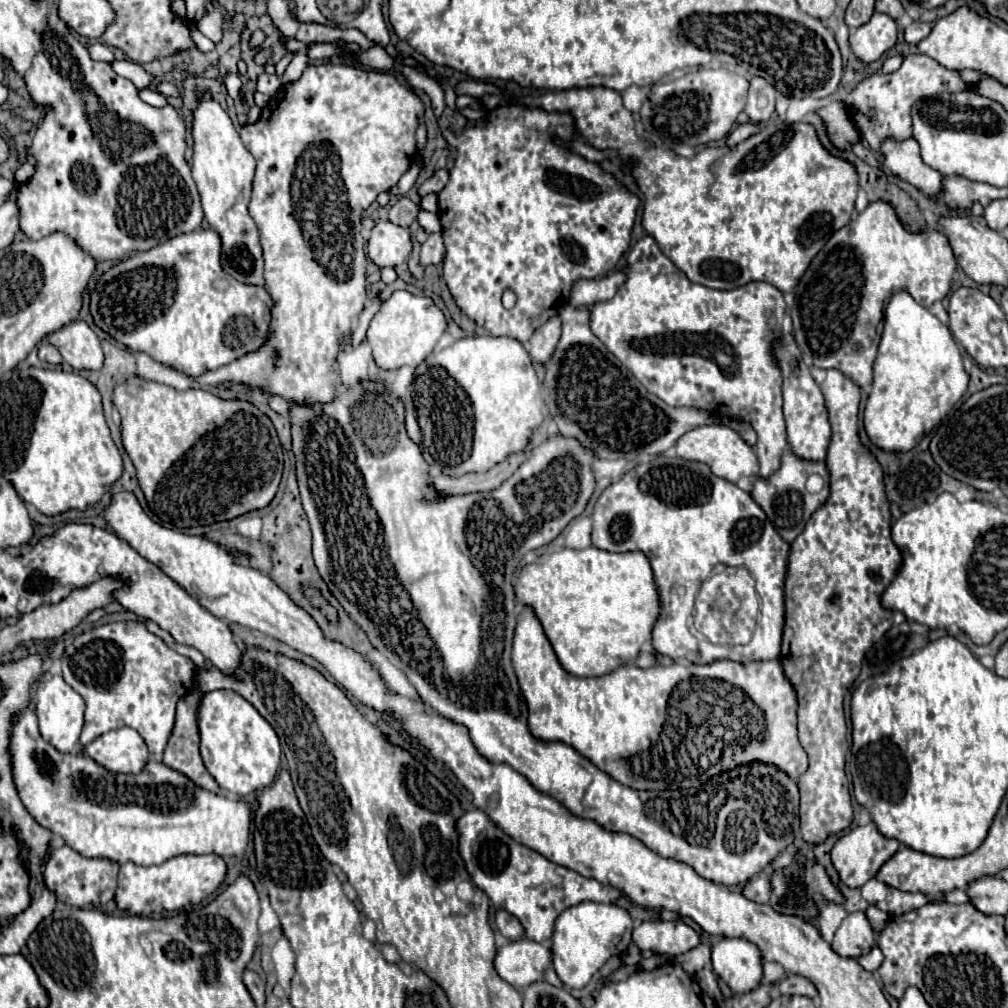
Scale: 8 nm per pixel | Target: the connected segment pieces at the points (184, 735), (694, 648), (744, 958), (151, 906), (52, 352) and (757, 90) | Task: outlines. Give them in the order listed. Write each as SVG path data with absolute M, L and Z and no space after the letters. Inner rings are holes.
M191 690L177 702L175 728L169 736L167 748L163 752L163 764L185 774L197 786L217 792L219 786L213 776L205 770L199 754L199 728L197 728L197 706L203 692Z
M659 456L647 464L639 464L629 470L619 482L607 486L599 496L593 510L593 546L607 552L631 552L641 550L649 560L655 572L655 582L661 596L661 614L653 626L653 648L659 654L671 656L673 660L689 660L695 664L707 664L715 660L773 660L781 652L781 632L785 620L783 604L783 584L787 574L789 544L775 532L771 522L765 522L767 516L761 506L741 490L737 484L723 480L711 472L703 462L667 458ZM721 565L747 566L757 582L761 618L753 632L753 638L743 646L713 646L697 628L695 628L695 596L699 584L705 578L711 578L713 568L721 570Z
M721 938L713 944L713 970L735 994L755 990L763 978L759 948L743 938Z
M179 854L159 866L137 866L133 862L125 862L119 867L115 902L121 910L131 914L149 916L157 912L175 912L201 904L223 884L225 874L225 860L217 854Z
M45 342L39 346L39 358L49 362L49 364L61 364L59 350L55 346L51 346L51 344L45 344Z
M761 76L751 78L749 98L747 98L747 106L745 106L747 116L753 122L769 120L775 112L775 96L777 96L777 90L767 80L763 80Z

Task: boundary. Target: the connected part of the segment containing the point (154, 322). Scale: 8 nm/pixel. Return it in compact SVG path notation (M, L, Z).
M211 228L179 234L147 252L131 254L101 276L89 304L95 324L109 336L187 376L217 370L261 348L263 344L225 344L223 330L237 316L247 316L253 324L265 322L269 328L271 308L273 300L265 288L243 284L221 268L221 238Z

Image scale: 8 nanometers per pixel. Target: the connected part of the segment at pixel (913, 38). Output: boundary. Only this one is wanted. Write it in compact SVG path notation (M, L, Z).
M913 22L911 26L905 28L905 40L907 40L907 44L917 44L919 40L923 40L927 36L927 32L931 32L931 24Z

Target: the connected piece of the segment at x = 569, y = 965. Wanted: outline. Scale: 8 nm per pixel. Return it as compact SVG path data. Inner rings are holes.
M581 902L567 908L555 922L553 930L553 968L567 988L585 988L593 974L619 950L623 954L629 946L633 920L625 908L615 904Z

